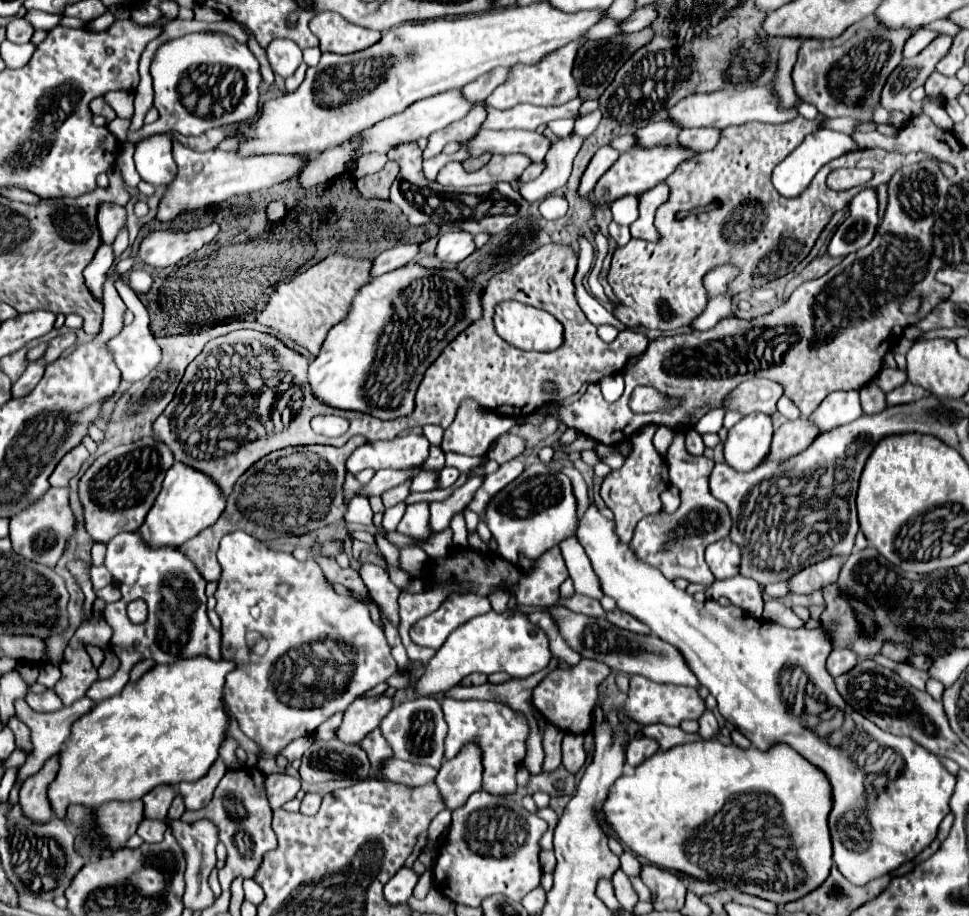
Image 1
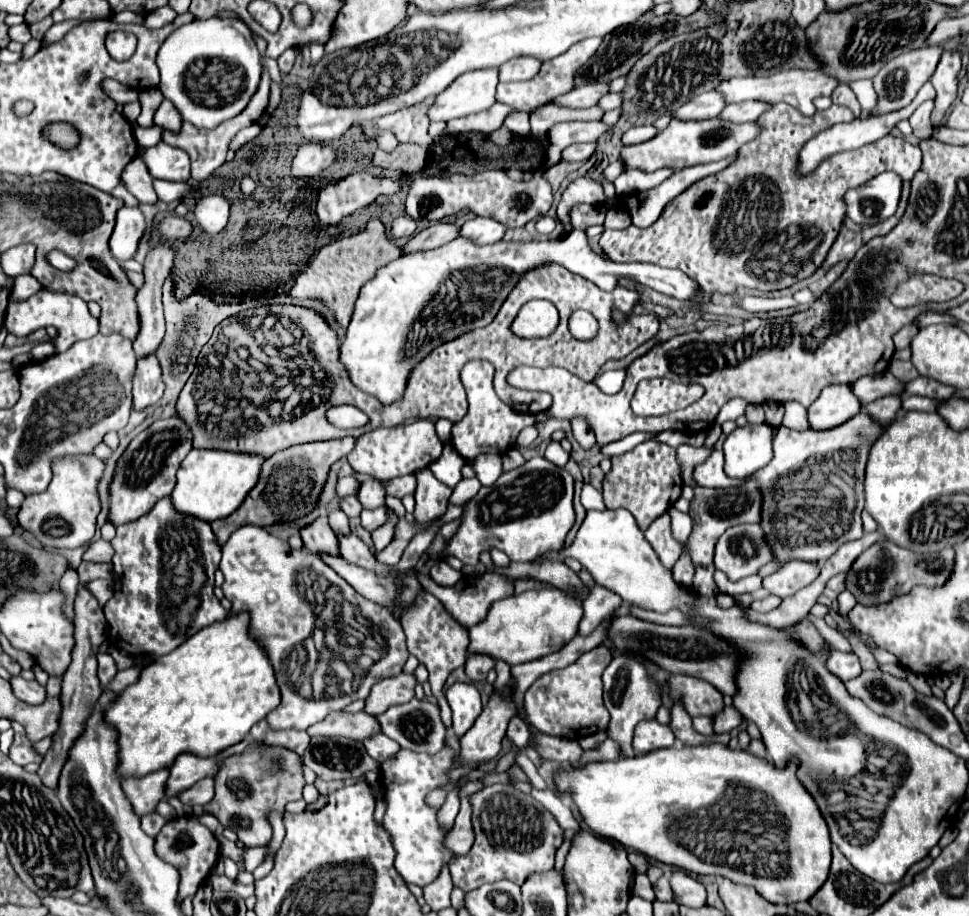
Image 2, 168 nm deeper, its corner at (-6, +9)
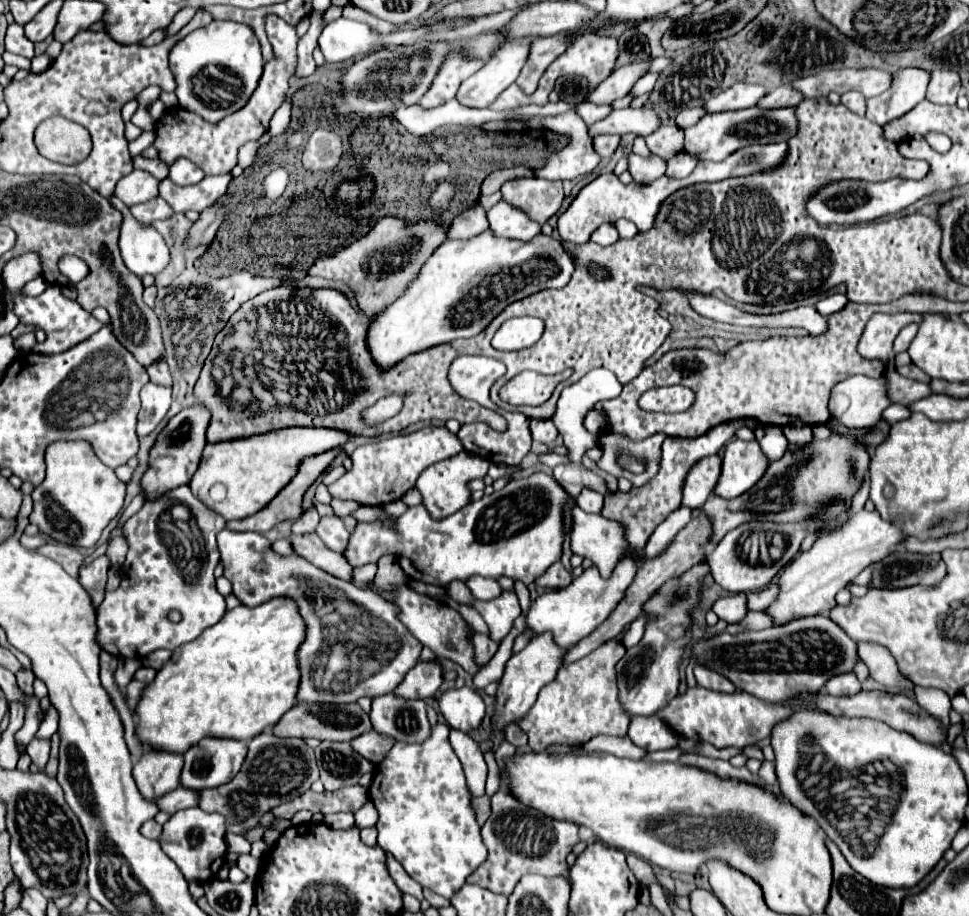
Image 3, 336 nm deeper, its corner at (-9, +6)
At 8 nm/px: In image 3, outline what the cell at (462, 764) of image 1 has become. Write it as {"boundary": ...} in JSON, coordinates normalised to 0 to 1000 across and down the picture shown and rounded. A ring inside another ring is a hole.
{"boundary":[[[560,690],[560,692],[554,692],[538,712],[529,714],[527,721],[523,723],[523,727],[521,727],[521,736],[519,736],[515,751],[513,751],[509,790],[519,795],[521,790],[531,788],[534,784],[542,782],[542,777],[546,777],[546,773],[554,764],[556,753],[575,738],[577,729],[581,727],[585,712],[587,712],[585,707],[579,707],[579,705],[573,703],[569,690]]]}

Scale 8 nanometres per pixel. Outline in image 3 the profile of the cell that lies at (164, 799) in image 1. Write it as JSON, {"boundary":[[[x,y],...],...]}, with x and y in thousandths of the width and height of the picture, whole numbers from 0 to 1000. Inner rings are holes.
{"boundary":[[[214,803],[212,808],[203,810],[195,821],[191,821],[191,836],[187,843],[187,858],[197,860],[197,862],[207,862],[207,860],[222,860],[228,858],[247,843],[253,825],[255,825],[255,810],[249,808],[230,808],[222,803]]]}

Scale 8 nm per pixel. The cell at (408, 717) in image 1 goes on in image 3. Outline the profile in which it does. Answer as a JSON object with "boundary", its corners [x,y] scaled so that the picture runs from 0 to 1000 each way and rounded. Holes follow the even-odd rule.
{"boundary":[[[406,755],[385,762],[383,771],[385,797],[416,810],[434,810],[443,803],[445,793],[437,764],[420,764]]]}

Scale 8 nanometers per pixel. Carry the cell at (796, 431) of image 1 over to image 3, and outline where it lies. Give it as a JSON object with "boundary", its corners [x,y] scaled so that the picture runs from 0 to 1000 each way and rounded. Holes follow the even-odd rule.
{"boundary":[[[880,410],[866,417],[856,434],[858,454],[880,467],[903,465],[915,443],[920,443],[920,437],[915,432],[913,410]]]}

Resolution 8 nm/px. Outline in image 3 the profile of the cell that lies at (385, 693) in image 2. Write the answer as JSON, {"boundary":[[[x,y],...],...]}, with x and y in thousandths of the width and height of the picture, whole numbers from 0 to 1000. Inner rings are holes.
{"boundary":[[[449,718],[445,723],[432,723],[430,727],[426,727],[424,734],[420,734],[418,742],[412,747],[412,751],[408,751],[408,755],[418,762],[443,762],[453,753],[455,747],[457,729]]]}

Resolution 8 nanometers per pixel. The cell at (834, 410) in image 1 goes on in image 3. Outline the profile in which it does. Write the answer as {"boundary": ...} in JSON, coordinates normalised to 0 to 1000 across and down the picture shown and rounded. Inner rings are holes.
{"boundary":[[[924,404],[915,406],[915,415],[917,415],[917,434],[926,441],[932,441],[932,443],[938,443],[938,441],[963,430],[959,419],[926,410]]]}

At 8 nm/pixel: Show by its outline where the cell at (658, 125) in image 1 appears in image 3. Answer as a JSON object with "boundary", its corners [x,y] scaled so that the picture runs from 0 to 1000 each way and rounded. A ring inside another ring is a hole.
{"boundary":[[[756,92],[754,96],[746,98],[744,103],[736,105],[732,111],[728,111],[730,122],[748,122],[748,120],[765,120],[779,116],[787,105],[792,103],[789,94],[781,92]]]}

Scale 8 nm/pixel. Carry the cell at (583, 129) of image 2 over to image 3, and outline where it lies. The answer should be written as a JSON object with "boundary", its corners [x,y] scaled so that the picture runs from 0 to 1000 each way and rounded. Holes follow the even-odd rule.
{"boundary":[[[643,118],[633,120],[624,131],[608,138],[608,146],[655,146],[670,148],[682,138],[682,129],[674,118]]]}

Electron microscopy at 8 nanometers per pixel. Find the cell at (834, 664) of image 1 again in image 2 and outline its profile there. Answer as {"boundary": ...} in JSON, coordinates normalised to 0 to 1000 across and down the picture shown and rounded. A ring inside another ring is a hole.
{"boundary":[[[859,709],[857,717],[852,722],[852,728],[857,730],[857,735],[867,739],[869,743],[875,743],[877,739],[883,739],[890,733],[883,713],[871,713],[871,711],[863,711],[863,709]]]}

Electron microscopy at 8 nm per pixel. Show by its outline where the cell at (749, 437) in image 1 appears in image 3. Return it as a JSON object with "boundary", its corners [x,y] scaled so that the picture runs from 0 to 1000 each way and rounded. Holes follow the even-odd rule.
{"boundary":[[[781,480],[752,483],[746,491],[744,520],[740,524],[736,539],[748,546],[765,541],[765,537],[771,537],[781,528],[781,524],[789,517],[792,509],[794,502],[789,502]]]}

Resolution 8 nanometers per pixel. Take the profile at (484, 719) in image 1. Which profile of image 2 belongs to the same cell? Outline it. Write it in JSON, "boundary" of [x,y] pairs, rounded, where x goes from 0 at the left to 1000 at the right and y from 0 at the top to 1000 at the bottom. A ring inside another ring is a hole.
{"boundary":[[[469,746],[460,752],[460,763],[466,774],[466,798],[475,807],[497,776],[495,757],[485,746]]]}

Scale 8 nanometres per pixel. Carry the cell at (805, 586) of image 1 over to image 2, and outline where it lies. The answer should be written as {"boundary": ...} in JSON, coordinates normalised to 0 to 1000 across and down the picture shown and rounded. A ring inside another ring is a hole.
{"boundary":[[[815,612],[807,617],[801,626],[788,632],[788,643],[797,645],[803,652],[813,652],[826,645],[828,641],[836,639],[846,628],[844,615],[830,615],[830,612]]]}

